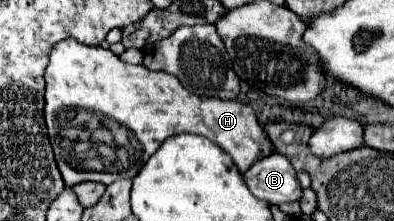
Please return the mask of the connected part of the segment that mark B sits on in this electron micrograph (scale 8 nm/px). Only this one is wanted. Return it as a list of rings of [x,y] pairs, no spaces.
[[[273,153],[257,161],[243,177],[249,191],[271,205],[299,201],[303,193],[295,169],[281,153]]]

